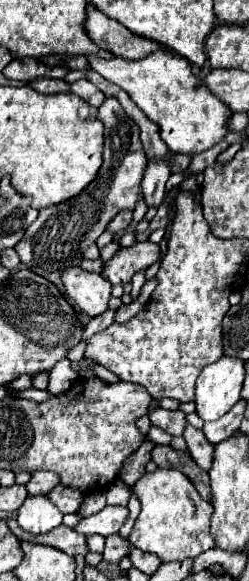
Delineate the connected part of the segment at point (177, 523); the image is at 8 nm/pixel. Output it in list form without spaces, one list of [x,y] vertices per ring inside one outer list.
[[[158,468],[152,474],[144,474],[134,486],[132,492],[140,498],[142,512],[134,522],[130,532],[130,542],[134,548],[156,554],[162,562],[196,558],[198,554],[212,548],[214,540],[208,534],[212,504],[200,498],[198,490],[192,486],[190,478],[180,470]]]

